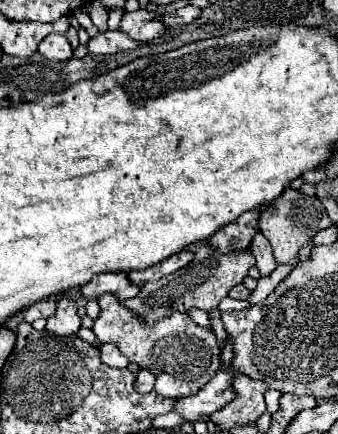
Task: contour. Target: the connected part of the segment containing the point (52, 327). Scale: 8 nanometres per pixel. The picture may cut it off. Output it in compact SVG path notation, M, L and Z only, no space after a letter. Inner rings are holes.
M62 297L58 301L56 313L52 317L48 317L46 329L56 333L56 335L78 333L78 329L80 329L80 315L78 315L76 303L70 297Z

